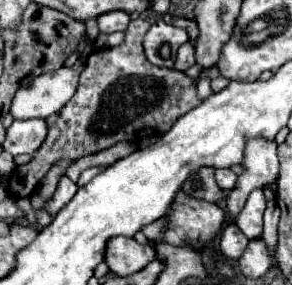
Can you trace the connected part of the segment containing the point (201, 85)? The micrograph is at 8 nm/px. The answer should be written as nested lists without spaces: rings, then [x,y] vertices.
[[[203,69],[200,74],[200,80],[197,84],[197,95],[200,99],[206,99],[213,91],[210,86],[211,79],[209,78],[208,71],[210,69]]]

